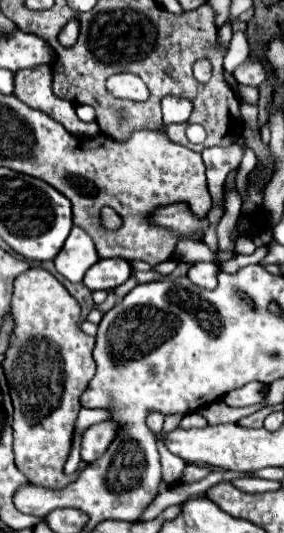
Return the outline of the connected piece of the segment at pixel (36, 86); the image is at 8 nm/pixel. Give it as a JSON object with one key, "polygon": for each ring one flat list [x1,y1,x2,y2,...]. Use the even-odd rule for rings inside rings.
{"polygon":[[40,64,36,68,26,68,16,72,16,98,34,110,42,110,56,122,60,122,74,136,98,136,100,128,96,122,82,122,76,116,76,106,68,100,60,100,52,94,52,72,50,66]]}

